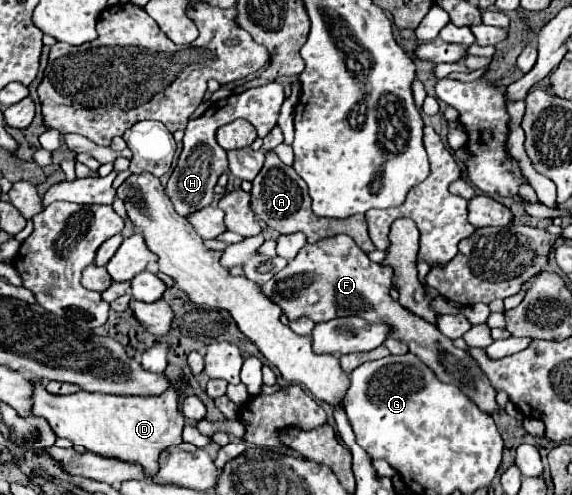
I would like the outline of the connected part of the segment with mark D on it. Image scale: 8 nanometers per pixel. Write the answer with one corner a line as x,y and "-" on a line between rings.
188,376
170,380
170,386
160,396
114,396
98,392
76,392
70,396
48,394
40,380
32,384
32,416
46,418
54,434
68,438
72,444
80,444
86,450
100,456
114,456
126,462
138,462
146,468
146,474
158,470
158,454
172,444
182,442
184,416
178,414
178,396
188,392

